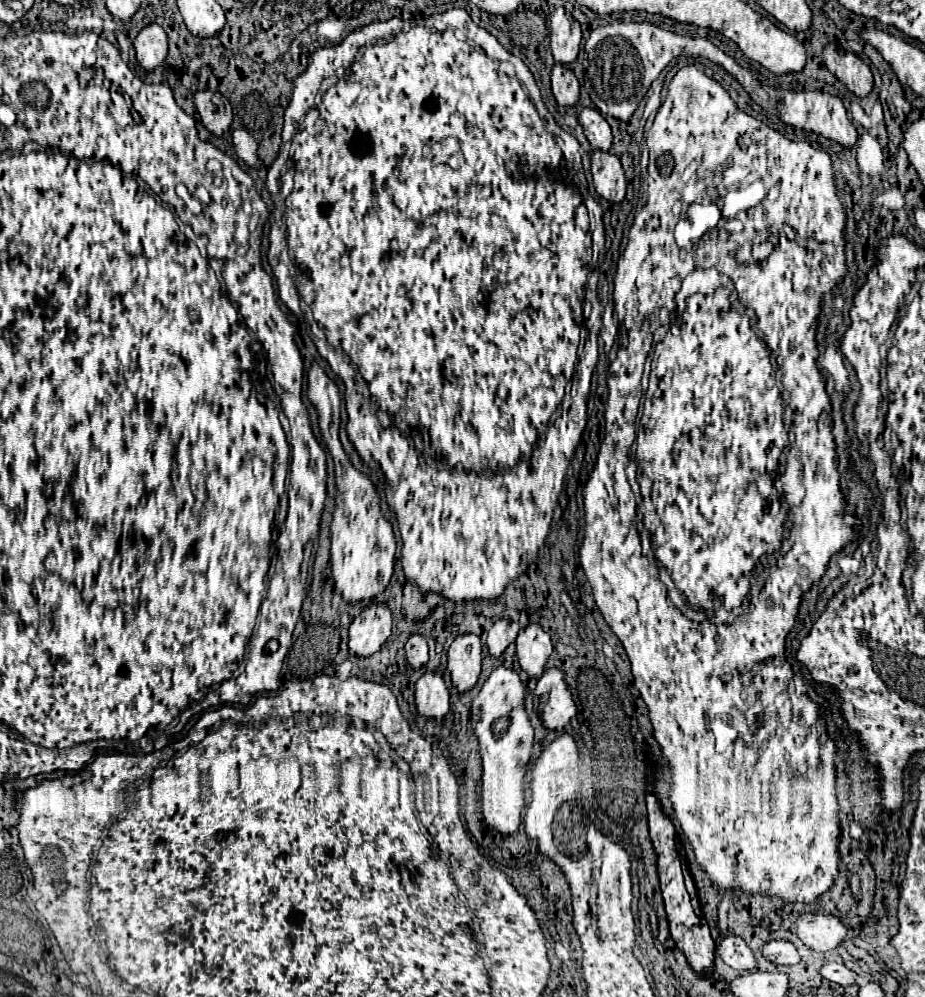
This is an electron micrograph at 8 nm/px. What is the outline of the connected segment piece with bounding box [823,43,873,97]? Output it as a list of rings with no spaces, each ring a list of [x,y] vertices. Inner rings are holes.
[[[829,43],[823,51],[823,61],[827,69],[855,95],[867,97],[873,89],[873,75],[871,69],[855,55],[845,53],[837,45]]]

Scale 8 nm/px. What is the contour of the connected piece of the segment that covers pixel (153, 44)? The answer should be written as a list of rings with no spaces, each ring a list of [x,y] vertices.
[[[151,23],[135,37],[137,61],[145,71],[153,71],[165,63],[167,57],[167,35],[161,25]]]

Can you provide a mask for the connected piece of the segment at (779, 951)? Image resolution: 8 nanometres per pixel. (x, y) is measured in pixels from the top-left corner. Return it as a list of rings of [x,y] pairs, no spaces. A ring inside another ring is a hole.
[[[769,941],[763,947],[763,957],[777,965],[797,965],[801,961],[797,949],[789,941]]]

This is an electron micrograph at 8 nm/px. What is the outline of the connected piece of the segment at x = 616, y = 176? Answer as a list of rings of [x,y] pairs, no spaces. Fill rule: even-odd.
[[[595,151],[591,157],[591,173],[593,173],[595,189],[603,199],[611,203],[623,201],[627,181],[625,181],[625,173],[617,155]]]

